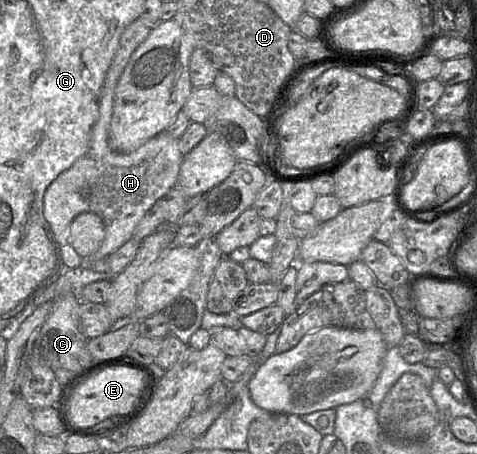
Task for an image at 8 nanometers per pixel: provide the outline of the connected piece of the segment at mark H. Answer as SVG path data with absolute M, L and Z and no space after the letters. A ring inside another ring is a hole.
M140 19L132 22L122 33L117 53L107 70L99 99L99 118L92 128L88 151L61 173L44 194L44 217L60 246L66 269L89 267L108 258L133 238L134 230L152 205L176 186L183 154L178 140L163 131L149 139L137 150L120 154L109 147L109 130L113 113L115 88L133 52L147 39L152 28ZM83 212L97 214L104 224L105 238L100 248L88 258L81 258L68 242L68 230L73 219Z

